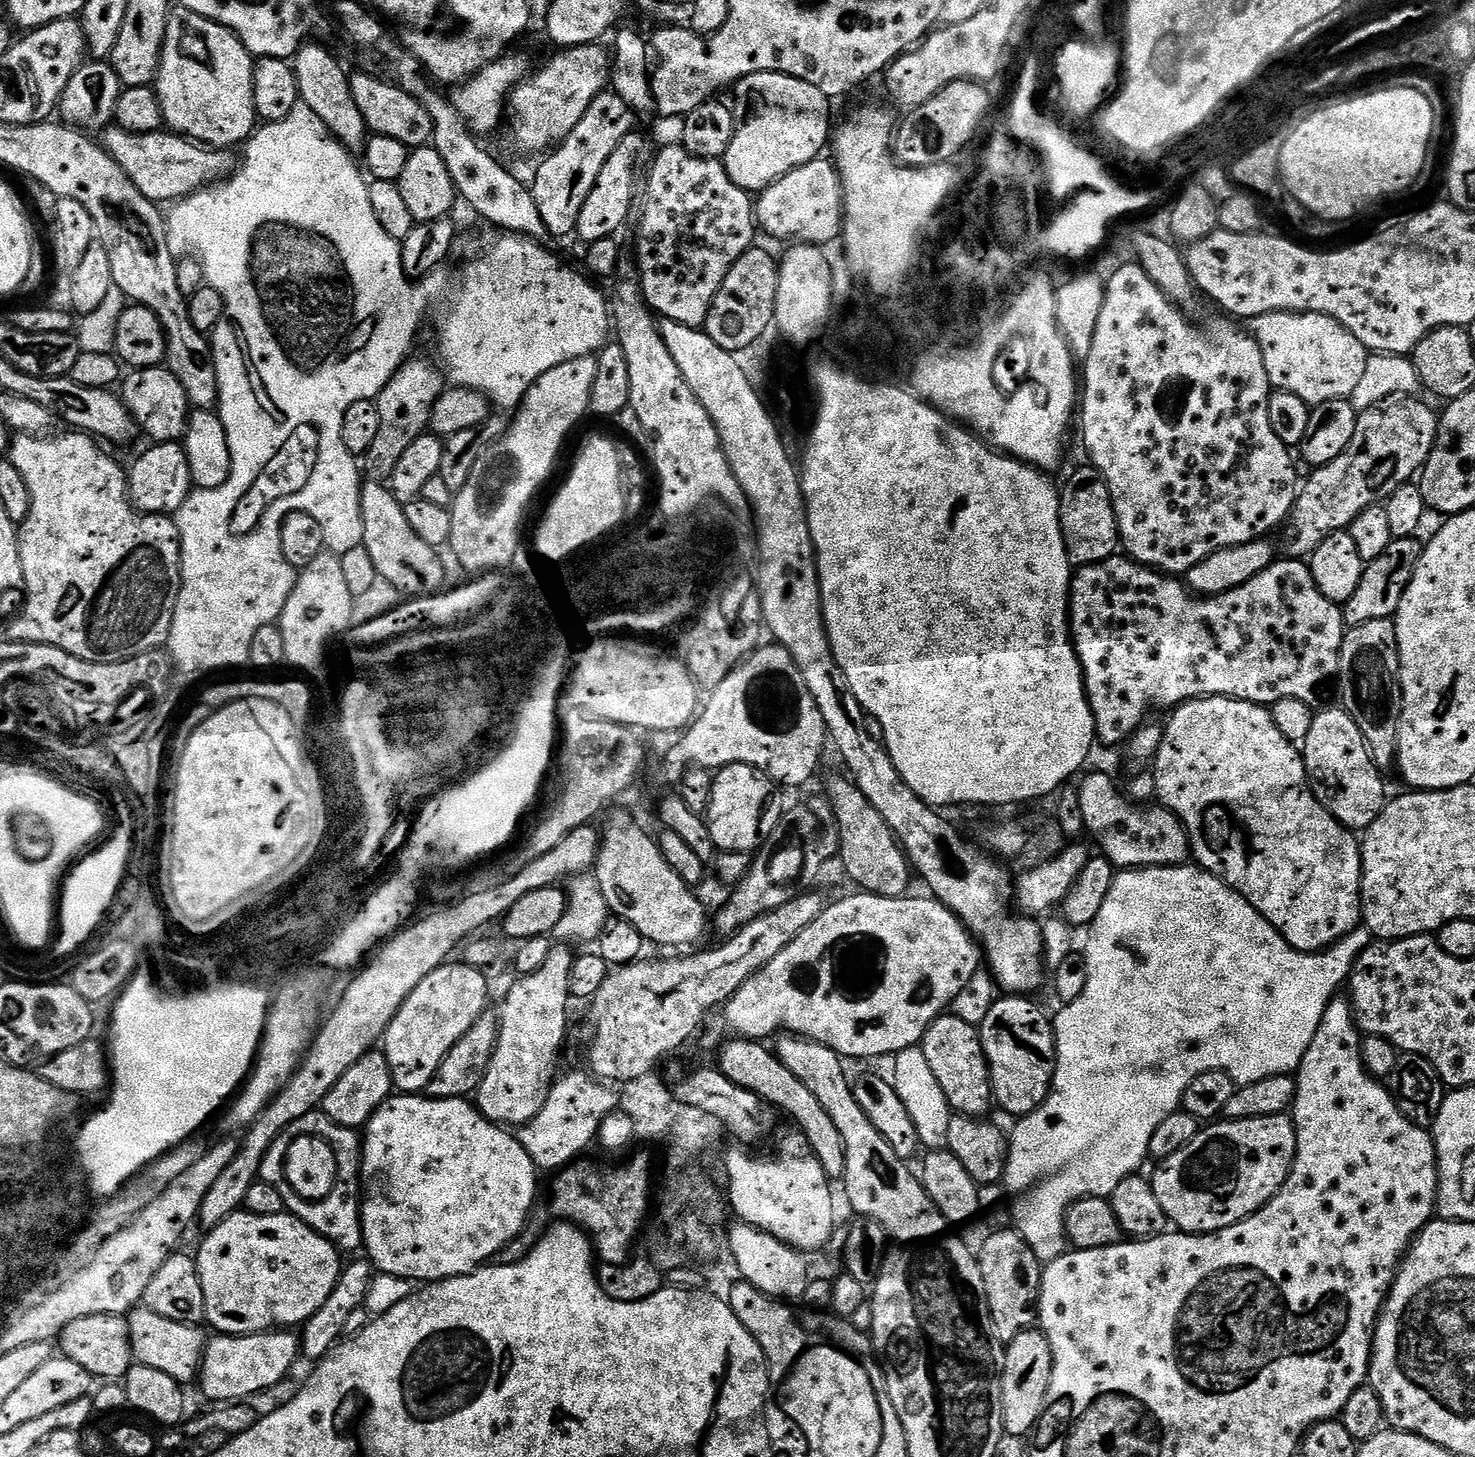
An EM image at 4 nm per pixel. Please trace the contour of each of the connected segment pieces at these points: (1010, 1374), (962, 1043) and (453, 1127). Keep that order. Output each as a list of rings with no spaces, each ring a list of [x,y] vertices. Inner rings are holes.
[[[1029,1330],[1018,1334],[1014,1342],[1004,1349],[1004,1373],[1002,1374],[1002,1422],[1009,1437],[1027,1437],[1033,1431],[1044,1409],[1046,1390],[1050,1386],[1052,1351],[1044,1333]]]
[[[951,1014],[937,1016],[935,1022],[926,1030],[922,1047],[927,1064],[931,1067],[931,1073],[938,1078],[938,1083],[942,1086],[942,1091],[946,1094],[946,1101],[948,1101],[953,1113],[962,1116],[987,1117],[989,1115],[988,1107],[991,1109],[994,1104],[992,1098],[992,1079],[988,1069],[988,1059],[984,1057],[984,1051],[982,1050],[978,1028],[974,1025],[968,1025],[962,1019]]]
[[[393,1094],[369,1118],[362,1132],[362,1151],[360,1153],[360,1182],[362,1199],[360,1201],[360,1225],[364,1242],[363,1251],[377,1273],[396,1275],[400,1279],[417,1282],[448,1280],[451,1276],[465,1276],[487,1265],[507,1244],[523,1230],[533,1204],[538,1199],[536,1192],[538,1169],[526,1150],[511,1131],[487,1120],[475,1103],[464,1098],[455,1100],[434,1100],[424,1094]]]

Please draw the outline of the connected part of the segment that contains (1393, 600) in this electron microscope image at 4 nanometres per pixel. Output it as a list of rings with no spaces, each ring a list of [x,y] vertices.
[[[1413,537],[1393,539],[1390,546],[1378,554],[1378,558],[1367,561],[1362,582],[1358,582],[1358,590],[1354,590],[1354,595],[1342,605],[1345,625],[1355,626],[1395,617],[1402,602],[1402,594],[1406,594],[1406,586],[1410,586],[1410,578],[1414,578],[1414,570],[1420,561],[1422,544],[1418,541]]]

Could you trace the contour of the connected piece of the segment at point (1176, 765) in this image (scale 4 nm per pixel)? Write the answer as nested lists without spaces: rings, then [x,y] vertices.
[[[1208,696],[1205,700],[1187,700],[1171,713],[1168,724],[1163,725],[1162,742],[1154,759],[1156,774],[1155,799],[1172,811],[1184,824],[1188,835],[1188,846],[1195,863],[1204,871],[1214,874],[1222,882],[1242,894],[1286,938],[1286,942],[1299,952],[1322,952],[1336,944],[1343,936],[1349,936],[1355,928],[1361,927],[1360,883],[1362,882],[1361,841],[1351,828],[1345,828],[1323,806],[1316,801],[1312,785],[1308,782],[1308,771],[1304,765],[1301,749],[1288,740],[1274,726],[1271,711],[1263,704],[1251,704],[1245,700],[1231,700],[1225,696]]]

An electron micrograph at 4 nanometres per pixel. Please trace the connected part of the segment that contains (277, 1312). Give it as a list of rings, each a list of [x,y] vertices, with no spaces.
[[[241,1210],[230,1214],[205,1236],[208,1237],[201,1242],[200,1253],[194,1256],[206,1298],[204,1318],[216,1327],[217,1333],[226,1336],[252,1336],[255,1332],[292,1326],[288,1324],[303,1325],[330,1298],[330,1290],[334,1290],[342,1271],[338,1249],[291,1214],[259,1216]]]

